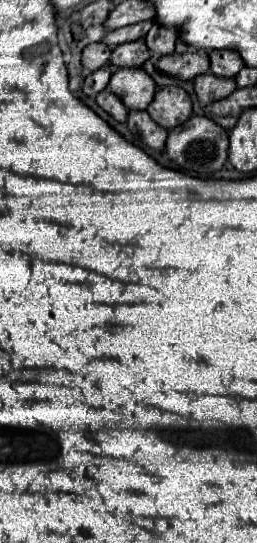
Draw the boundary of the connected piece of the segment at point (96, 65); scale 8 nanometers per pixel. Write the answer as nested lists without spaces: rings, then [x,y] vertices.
[[[95,42],[95,44],[89,44],[85,50],[83,50],[83,58],[81,58],[81,64],[89,70],[99,70],[101,66],[107,64],[109,60],[109,52],[111,48],[105,46],[103,42]]]

